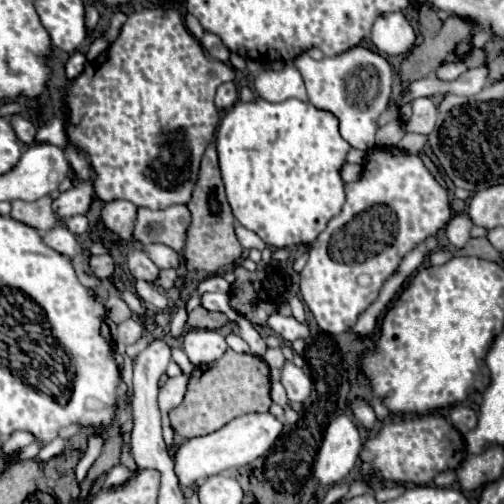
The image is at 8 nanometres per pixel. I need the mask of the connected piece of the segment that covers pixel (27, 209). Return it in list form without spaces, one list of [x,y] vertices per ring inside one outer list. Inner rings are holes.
[[[48,195],[34,201],[34,203],[14,201],[10,217],[24,223],[24,225],[28,225],[28,227],[32,227],[32,229],[36,229],[38,233],[46,233],[58,223],[58,219],[52,213],[50,205],[52,205],[52,199]]]

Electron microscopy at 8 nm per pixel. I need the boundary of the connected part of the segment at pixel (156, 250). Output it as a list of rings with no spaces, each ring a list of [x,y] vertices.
[[[146,245],[146,253],[160,269],[178,269],[182,261],[180,255],[166,245]]]

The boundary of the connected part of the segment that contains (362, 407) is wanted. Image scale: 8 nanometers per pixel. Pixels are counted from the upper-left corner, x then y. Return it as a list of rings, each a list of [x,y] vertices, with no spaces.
[[[356,399],[354,405],[352,405],[352,411],[354,411],[354,417],[362,423],[364,429],[368,429],[368,431],[374,429],[374,425],[376,425],[376,415],[374,415],[372,407],[370,407],[366,401]]]

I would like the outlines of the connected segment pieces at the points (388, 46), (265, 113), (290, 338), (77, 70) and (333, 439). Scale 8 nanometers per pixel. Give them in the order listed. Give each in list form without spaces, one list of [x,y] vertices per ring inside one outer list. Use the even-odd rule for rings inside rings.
[[[390,13],[380,15],[374,21],[370,39],[378,47],[378,51],[386,55],[402,55],[408,49],[412,49],[416,33],[402,13]]]
[[[256,99],[254,103],[236,101],[220,121],[218,133],[218,159],[220,171],[224,173],[226,197],[234,217],[250,231],[254,231],[270,247],[290,247],[296,243],[312,243],[324,229],[326,223],[338,215],[344,203],[344,185],[340,169],[346,161],[350,145],[338,133],[338,119],[318,111],[312,103],[288,99],[284,103],[268,103]]]
[[[270,315],[268,319],[268,327],[274,329],[284,341],[288,343],[294,343],[296,339],[308,339],[310,335],[310,329],[308,329],[308,323],[306,321],[298,321],[294,319],[292,315],[286,317],[286,315]]]
[[[75,51],[69,58],[65,66],[65,73],[68,79],[77,77],[87,65],[88,61],[84,54],[79,51]]]
[[[338,415],[324,435],[318,451],[314,479],[322,487],[330,487],[342,481],[356,465],[362,441],[354,421],[348,415]]]

